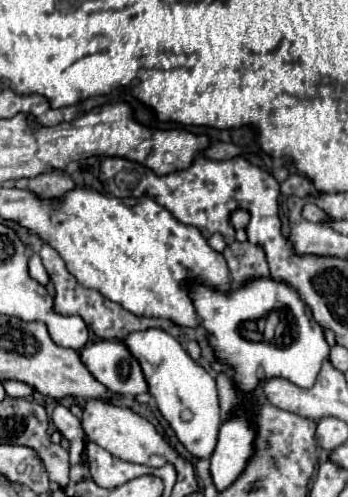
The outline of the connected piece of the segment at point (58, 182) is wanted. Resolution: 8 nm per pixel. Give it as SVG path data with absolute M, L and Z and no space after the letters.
M52 169L48 173L30 177L30 179L18 179L16 181L18 189L28 189L36 193L40 199L56 199L64 195L64 191L74 187L74 181L60 169Z

